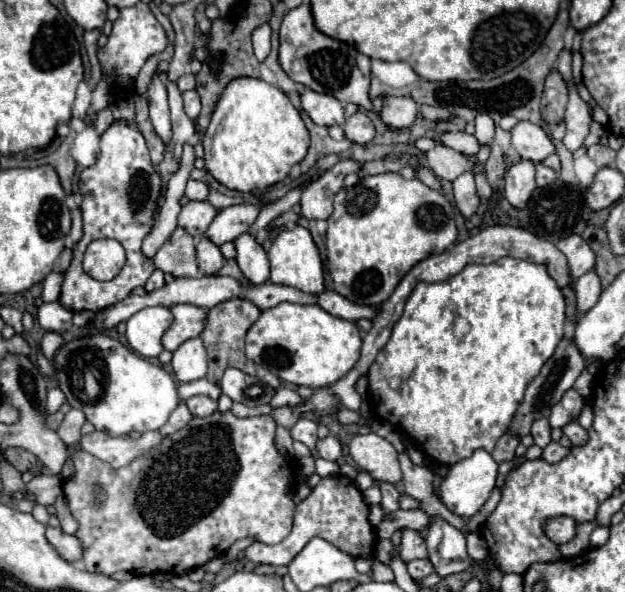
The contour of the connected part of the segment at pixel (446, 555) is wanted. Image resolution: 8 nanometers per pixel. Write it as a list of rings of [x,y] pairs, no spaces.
[[[441,516],[433,518],[425,542],[429,550],[429,560],[439,576],[461,572],[473,564],[473,560],[467,556],[465,534],[445,522]]]

